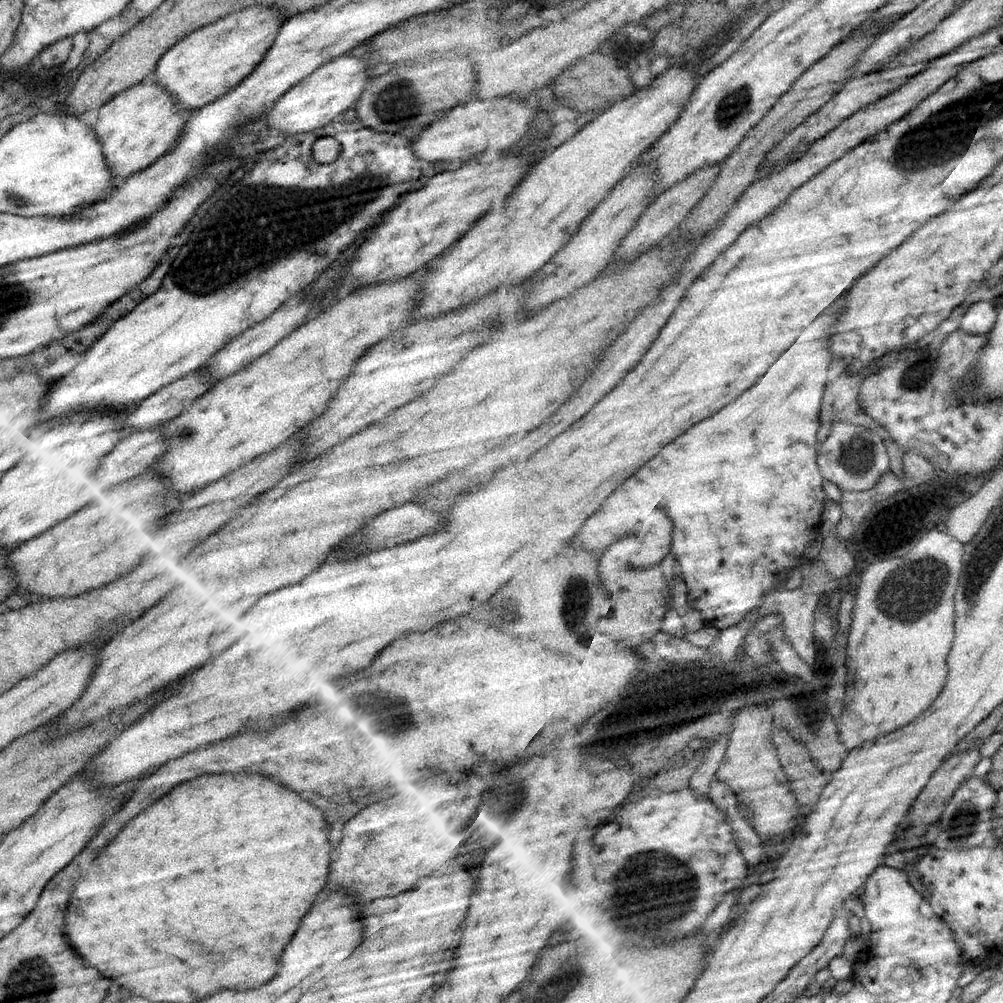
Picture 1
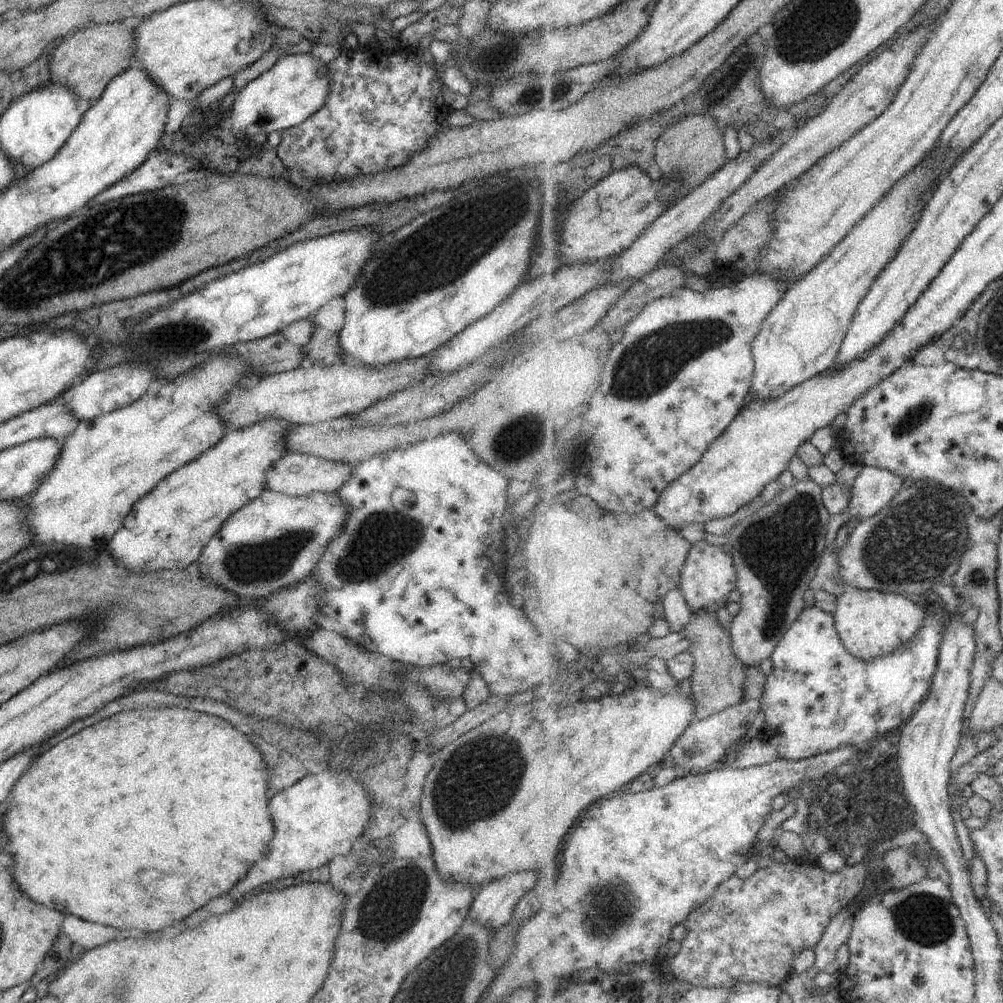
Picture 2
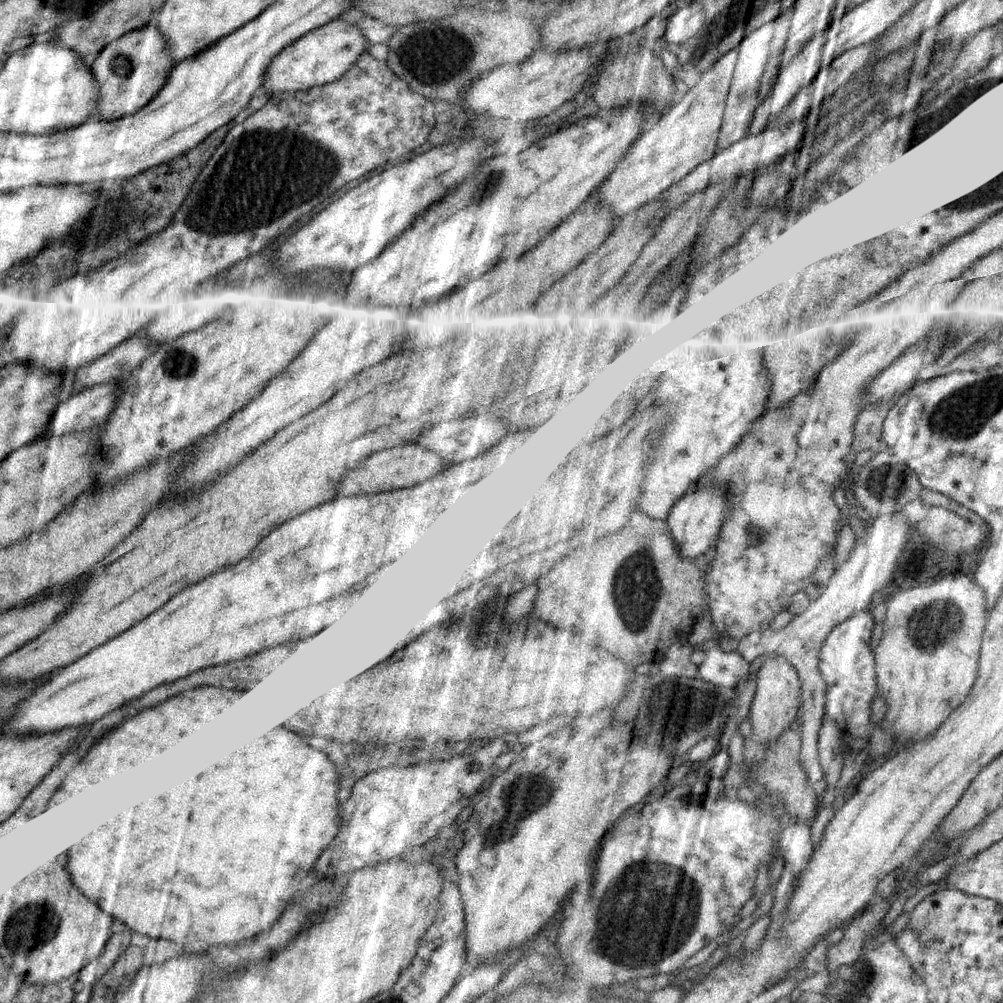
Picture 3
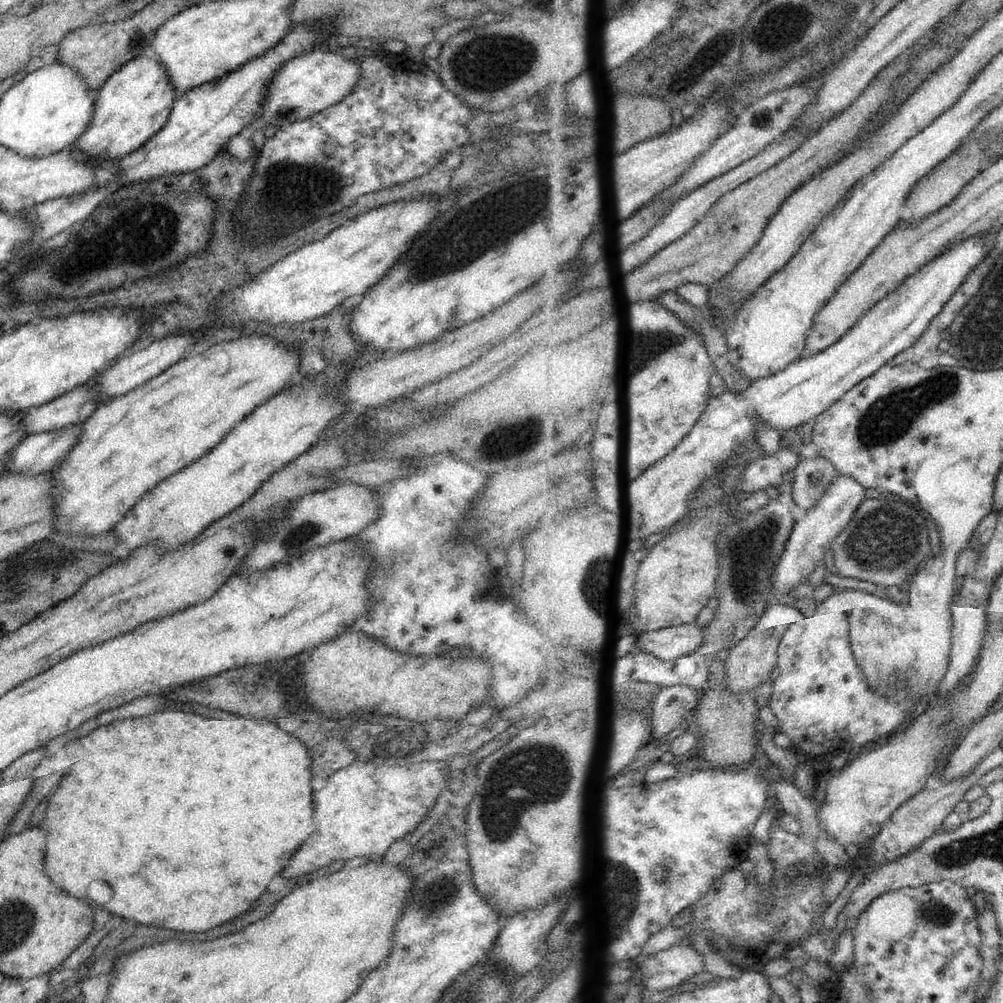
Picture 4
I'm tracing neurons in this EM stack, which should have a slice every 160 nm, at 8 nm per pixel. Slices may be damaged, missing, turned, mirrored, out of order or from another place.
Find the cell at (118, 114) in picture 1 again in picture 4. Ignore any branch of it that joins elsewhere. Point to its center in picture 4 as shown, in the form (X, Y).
(135, 102)

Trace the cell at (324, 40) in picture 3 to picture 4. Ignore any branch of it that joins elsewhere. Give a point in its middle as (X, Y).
(313, 81)

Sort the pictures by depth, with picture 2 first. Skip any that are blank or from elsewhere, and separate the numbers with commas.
2, 4, 3, 1

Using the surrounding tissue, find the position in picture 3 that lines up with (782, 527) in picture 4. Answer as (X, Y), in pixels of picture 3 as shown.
(848, 526)

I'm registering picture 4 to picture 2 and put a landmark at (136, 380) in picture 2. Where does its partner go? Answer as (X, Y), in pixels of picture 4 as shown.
(123, 383)

